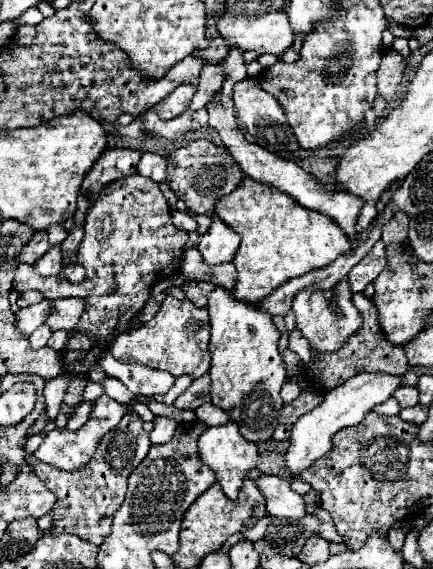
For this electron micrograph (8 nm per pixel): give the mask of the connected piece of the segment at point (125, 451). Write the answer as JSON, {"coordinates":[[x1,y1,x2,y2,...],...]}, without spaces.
{"coordinates":[[126,413,112,433,106,433,96,449,96,457,74,473,60,471,52,465,46,465,36,459,36,455,28,455,26,463,34,469,36,477,46,483,46,487,58,497,56,509,52,511,54,525,50,533,74,533,94,545,102,545,104,537,110,533,112,517,120,509,126,493,126,481,130,473,140,465,150,449,148,437,140,437,144,433,142,419,136,413]]}

